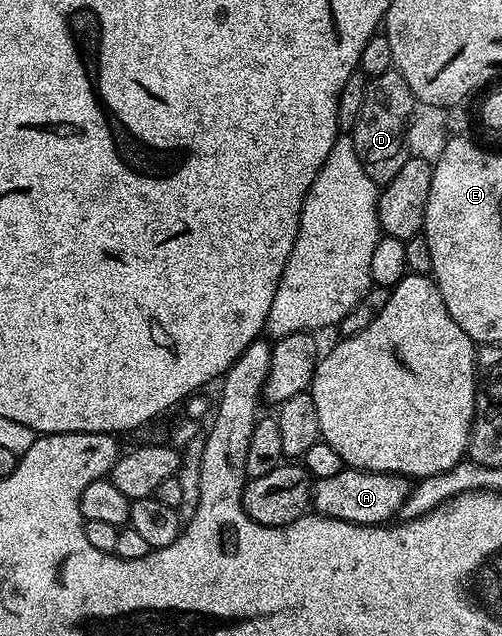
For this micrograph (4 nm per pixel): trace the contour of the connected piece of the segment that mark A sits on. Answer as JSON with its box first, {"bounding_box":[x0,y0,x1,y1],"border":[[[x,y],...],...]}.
{"bounding_box":[312,467,411,525],"border":[[[343,467],[340,475],[313,482],[312,509],[319,517],[340,519],[353,525],[381,525],[399,514],[411,486],[411,482],[398,473],[369,473]]]}

